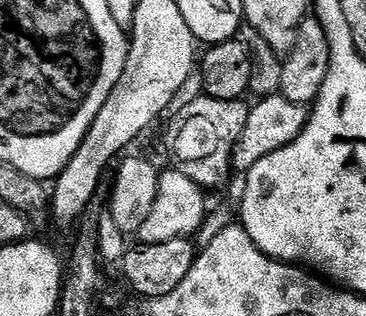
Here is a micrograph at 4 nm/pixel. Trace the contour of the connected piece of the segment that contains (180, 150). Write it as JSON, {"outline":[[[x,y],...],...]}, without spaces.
{"outline":[[[197,95],[197,100],[192,100],[172,120],[168,128],[168,148],[172,156],[177,160],[178,171],[186,174],[199,188],[211,190],[220,188],[228,180],[228,175],[234,172],[234,153],[236,151],[236,139],[242,134],[242,130],[248,121],[249,105],[244,100],[219,100],[213,96]]]}

